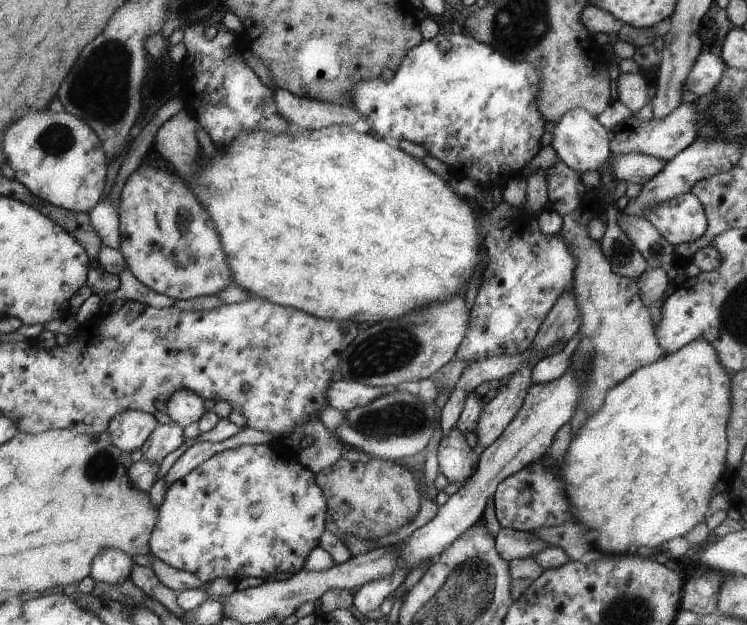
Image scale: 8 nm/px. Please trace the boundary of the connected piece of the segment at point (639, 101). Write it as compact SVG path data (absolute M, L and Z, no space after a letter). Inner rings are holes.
M620 73L616 79L618 100L633 113L638 112L651 101L644 77L637 73Z

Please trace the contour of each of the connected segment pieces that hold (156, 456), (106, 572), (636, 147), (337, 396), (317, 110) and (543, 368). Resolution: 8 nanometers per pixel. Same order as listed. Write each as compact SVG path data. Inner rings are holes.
M174 423L160 424L141 447L142 459L160 464L163 458L184 443L183 428Z
M109 549L96 556L91 564L91 577L95 582L121 585L130 575L135 562L132 557L122 551Z
M690 101L682 104L676 111L672 111L666 119L652 118L649 121L642 122L632 114L631 117L622 120L616 126L612 126L611 129L608 128L611 151L614 155L644 153L668 162L679 152L689 147L699 136L700 124L695 102Z
M332 381L325 392L330 406L343 413L378 398L392 388L373 387L352 381Z
M277 88L275 103L280 114L294 130L320 129L330 125L354 124L361 114L354 112L352 106L340 106L319 100L300 98L292 91Z
M576 333L560 350L542 357L531 372L532 384L547 383L559 379L569 368L571 356L576 348L580 336Z

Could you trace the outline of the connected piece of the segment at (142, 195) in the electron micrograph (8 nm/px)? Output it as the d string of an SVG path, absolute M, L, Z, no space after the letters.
M140 164L123 186L117 211L121 236L118 249L132 274L154 292L181 301L217 295L233 283L220 232L176 173Z

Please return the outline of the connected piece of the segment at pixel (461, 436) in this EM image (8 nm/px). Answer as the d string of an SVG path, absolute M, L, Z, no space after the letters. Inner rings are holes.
M458 428L452 429L439 442L437 458L439 460L439 472L449 483L464 484L478 468L479 457L473 452L465 434Z

